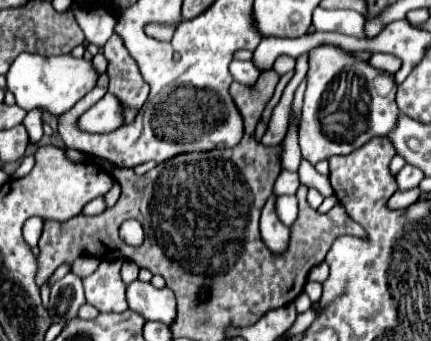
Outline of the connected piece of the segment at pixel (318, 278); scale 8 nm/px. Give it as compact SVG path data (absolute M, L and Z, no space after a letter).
M324 261L310 270L308 274L308 280L323 283L327 279L328 275L329 275L329 266Z

